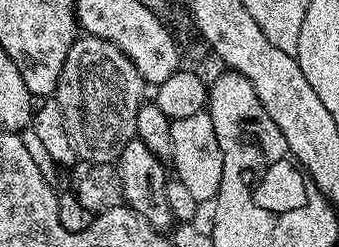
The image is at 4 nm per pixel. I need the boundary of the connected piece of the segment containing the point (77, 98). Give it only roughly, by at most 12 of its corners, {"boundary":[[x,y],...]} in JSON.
{"boundary":[[86,34],[53,99],[80,161],[118,161],[149,88]]}

